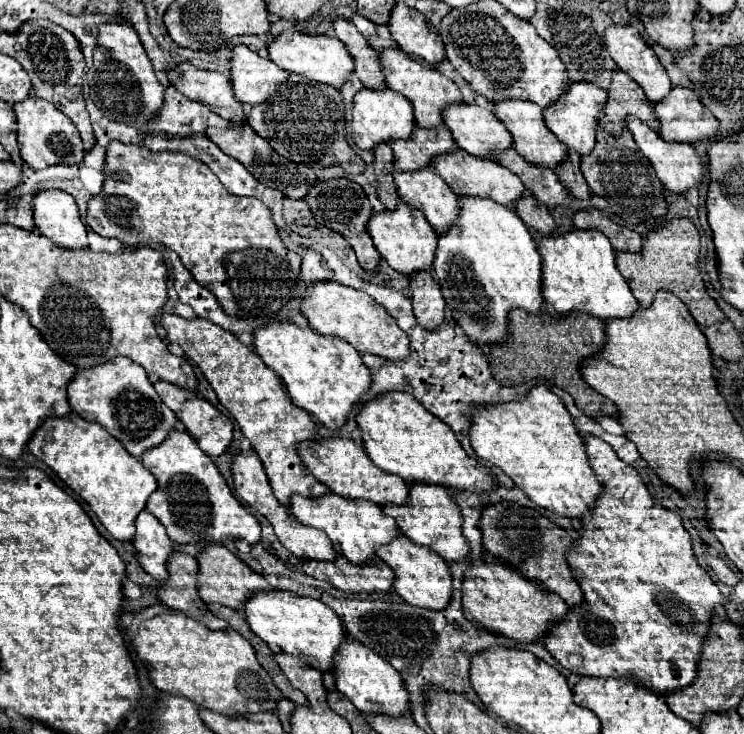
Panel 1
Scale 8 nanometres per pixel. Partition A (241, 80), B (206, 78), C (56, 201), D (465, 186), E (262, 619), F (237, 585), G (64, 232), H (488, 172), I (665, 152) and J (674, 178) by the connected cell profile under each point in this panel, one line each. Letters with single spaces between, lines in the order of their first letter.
A
B
C G
D H
E
F
I J

